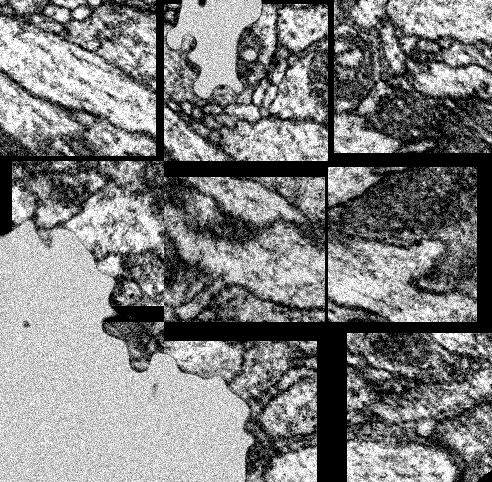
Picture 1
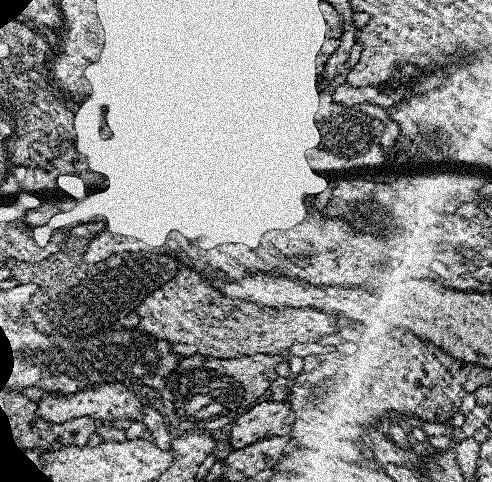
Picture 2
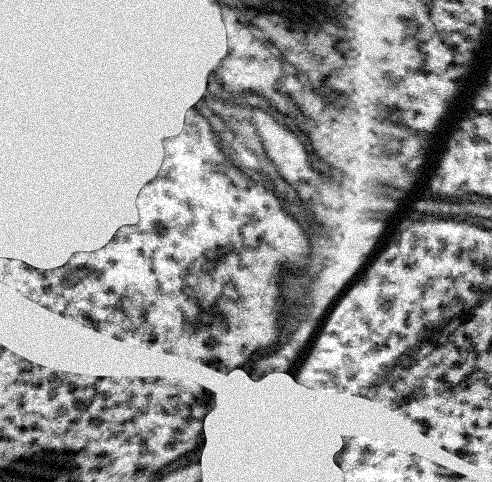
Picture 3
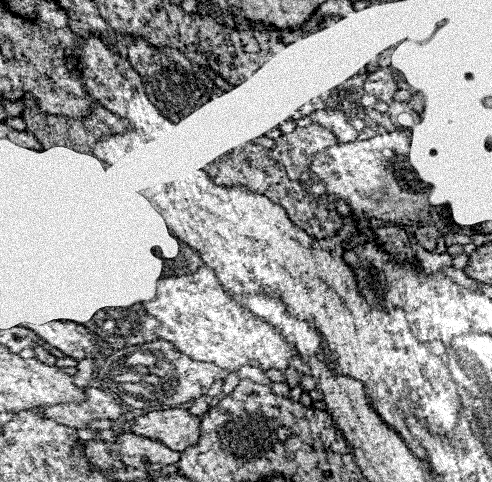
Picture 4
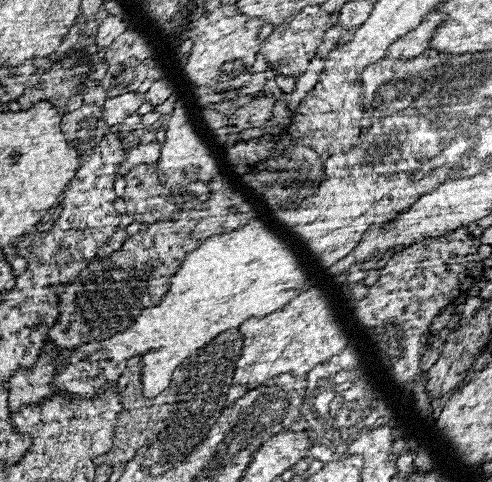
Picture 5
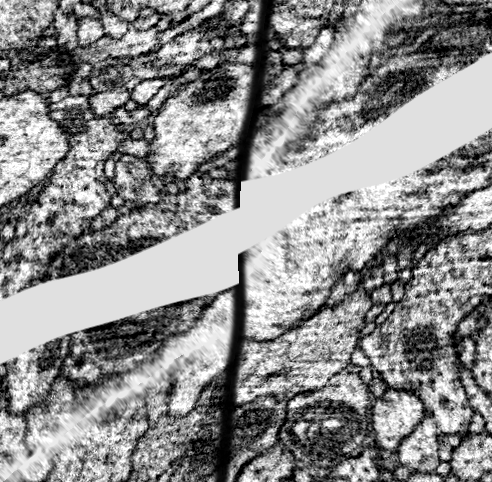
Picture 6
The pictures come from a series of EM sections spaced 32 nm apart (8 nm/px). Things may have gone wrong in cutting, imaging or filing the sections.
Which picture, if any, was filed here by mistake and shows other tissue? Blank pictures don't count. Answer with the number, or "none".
3

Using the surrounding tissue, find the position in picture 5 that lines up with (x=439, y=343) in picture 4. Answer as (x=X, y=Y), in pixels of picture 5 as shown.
(x=362, y=123)

